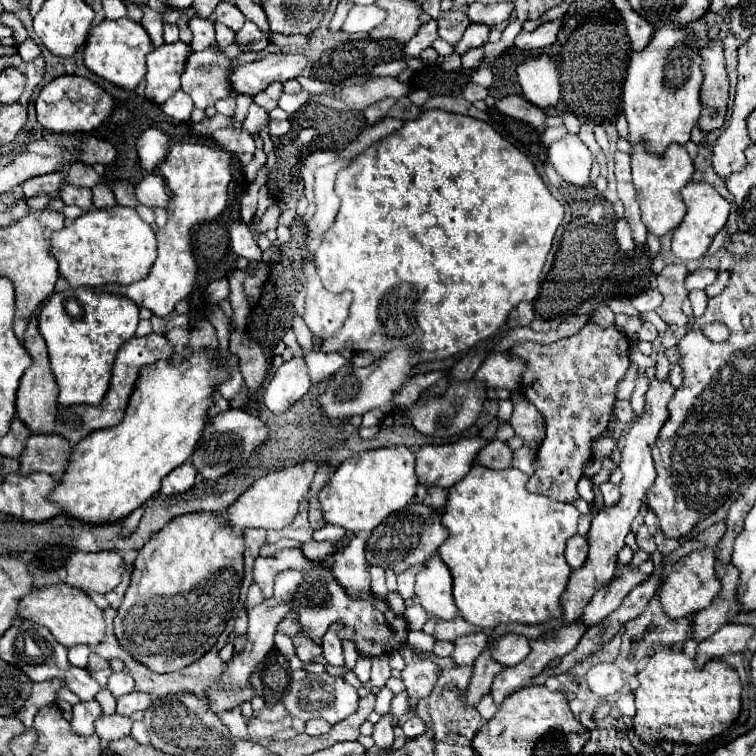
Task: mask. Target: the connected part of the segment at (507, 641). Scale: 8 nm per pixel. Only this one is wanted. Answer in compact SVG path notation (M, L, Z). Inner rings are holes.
M508 633L502 635L500 639L496 639L494 643L494 655L496 661L504 663L504 665L518 665L520 661L524 661L530 653L530 641L522 635L516 633Z

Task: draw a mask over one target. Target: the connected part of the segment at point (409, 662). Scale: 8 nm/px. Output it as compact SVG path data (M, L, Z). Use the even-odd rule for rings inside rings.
M402 643L398 653L406 661L406 667L402 669L402 679L404 679L406 691L410 695L410 705L416 707L418 699L430 695L432 687L438 681L440 667L434 661L430 661L428 657L420 655L418 651L414 651L408 643Z

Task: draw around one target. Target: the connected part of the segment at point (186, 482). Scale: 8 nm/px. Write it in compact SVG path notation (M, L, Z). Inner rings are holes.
M186 461L184 465L176 467L174 471L170 471L164 479L162 479L162 487L160 493L162 495L174 495L174 493L182 493L188 487L192 487L196 481L196 469L190 461Z

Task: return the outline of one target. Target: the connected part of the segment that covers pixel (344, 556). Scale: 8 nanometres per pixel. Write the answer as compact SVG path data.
M354 535L350 547L344 553L336 555L336 561L330 569L334 579L344 587L344 591L348 591L352 599L360 599L360 595L370 591L370 575L366 569L364 547L366 541Z

